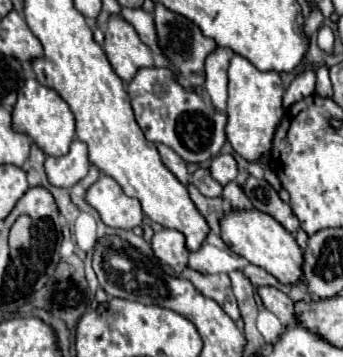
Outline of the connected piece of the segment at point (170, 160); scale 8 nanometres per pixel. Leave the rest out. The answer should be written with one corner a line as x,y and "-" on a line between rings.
156,145
158,147
158,151
160,151
160,157
162,157
162,163
178,177
178,181
182,183
182,185
188,185
188,181
190,181
190,173
188,173
188,169
186,169
186,161
182,161
182,157
178,157
170,147
166,147
166,145

